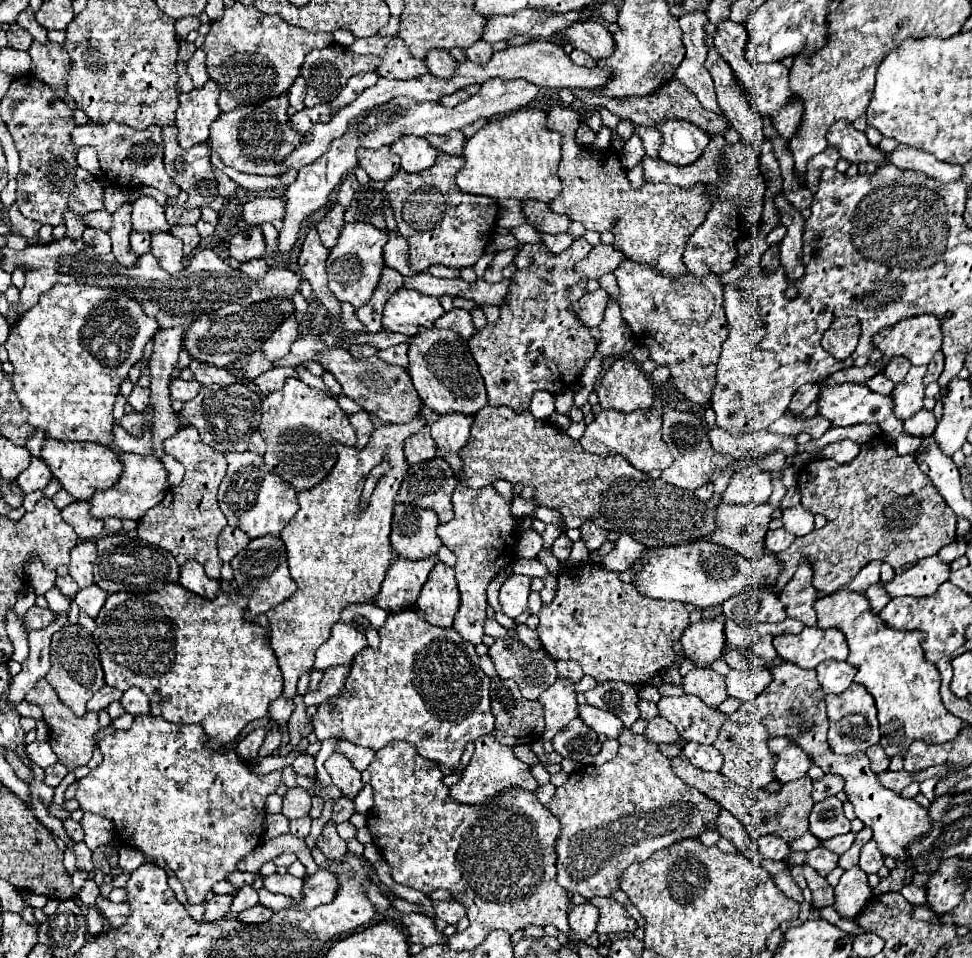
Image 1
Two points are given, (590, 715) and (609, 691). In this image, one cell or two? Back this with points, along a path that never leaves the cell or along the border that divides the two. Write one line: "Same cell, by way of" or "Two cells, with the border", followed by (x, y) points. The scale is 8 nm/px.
Two cells, with the border (588, 704), (592, 705), (593, 707), (598, 707), (599, 709), (604, 709), (605, 711), (609, 711), (609, 713), (616, 715), (623, 722), (624, 728)

